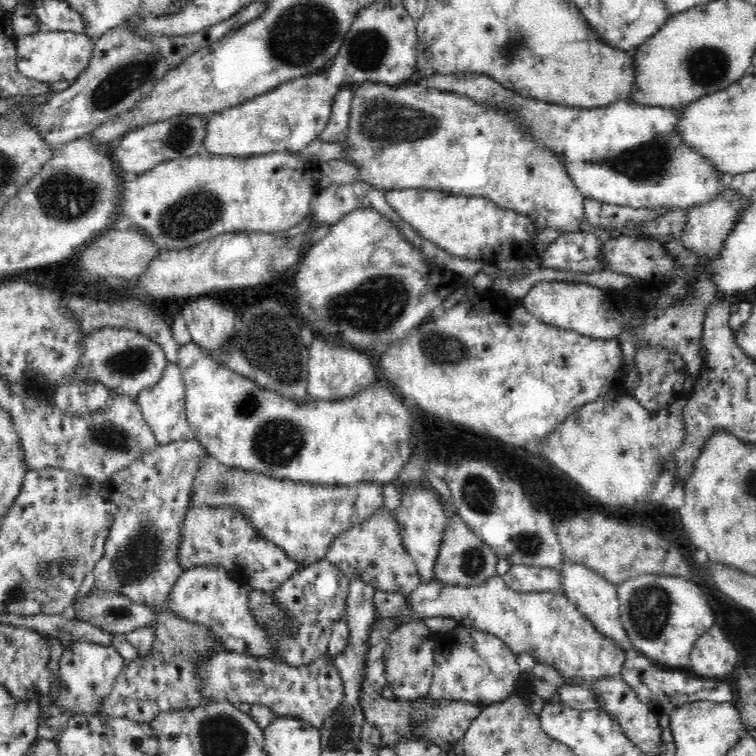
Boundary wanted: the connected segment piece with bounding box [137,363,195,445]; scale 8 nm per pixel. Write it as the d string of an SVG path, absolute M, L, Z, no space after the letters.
M168 363L160 380L152 388L142 390L138 396L137 404L142 409L142 416L146 424L150 425L159 444L166 445L171 442L194 439L193 430L189 428L186 414L186 385L181 375L181 369L176 363Z

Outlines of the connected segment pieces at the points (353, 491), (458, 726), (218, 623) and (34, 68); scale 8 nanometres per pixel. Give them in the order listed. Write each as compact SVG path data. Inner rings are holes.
M213 456L206 457L192 482L190 505L230 505L240 509L266 540L281 548L288 558L299 562L300 568L326 559L326 552L336 536L366 522L384 507L381 482L316 485L226 467Z
M364 679L360 686L360 705L367 723L372 723L382 735L380 745L397 745L404 737L418 737L418 739L430 739L442 750L447 750L464 735L470 723L480 714L483 706L470 701L458 700L431 700L421 697L416 700L398 700L384 698L380 692L374 690L370 683Z
M215 564L192 566L183 572L170 591L164 609L190 624L203 624L221 640L223 647L234 652L255 657L272 658L275 646L249 610L251 588L248 581L238 579L234 573Z
M40 30L32 36L18 36L16 42L17 69L22 76L50 84L66 80L70 85L80 74L84 74L95 44L86 33Z

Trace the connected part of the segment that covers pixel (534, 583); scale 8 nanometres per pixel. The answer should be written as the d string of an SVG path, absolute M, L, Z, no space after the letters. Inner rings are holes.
M516 564L501 577L512 590L518 592L563 592L563 582L558 567L546 568Z

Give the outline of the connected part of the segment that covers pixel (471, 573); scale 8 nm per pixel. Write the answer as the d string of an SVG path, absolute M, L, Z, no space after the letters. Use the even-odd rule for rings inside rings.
M450 514L439 555L434 566L434 579L456 586L478 586L497 575L498 555L457 515Z

